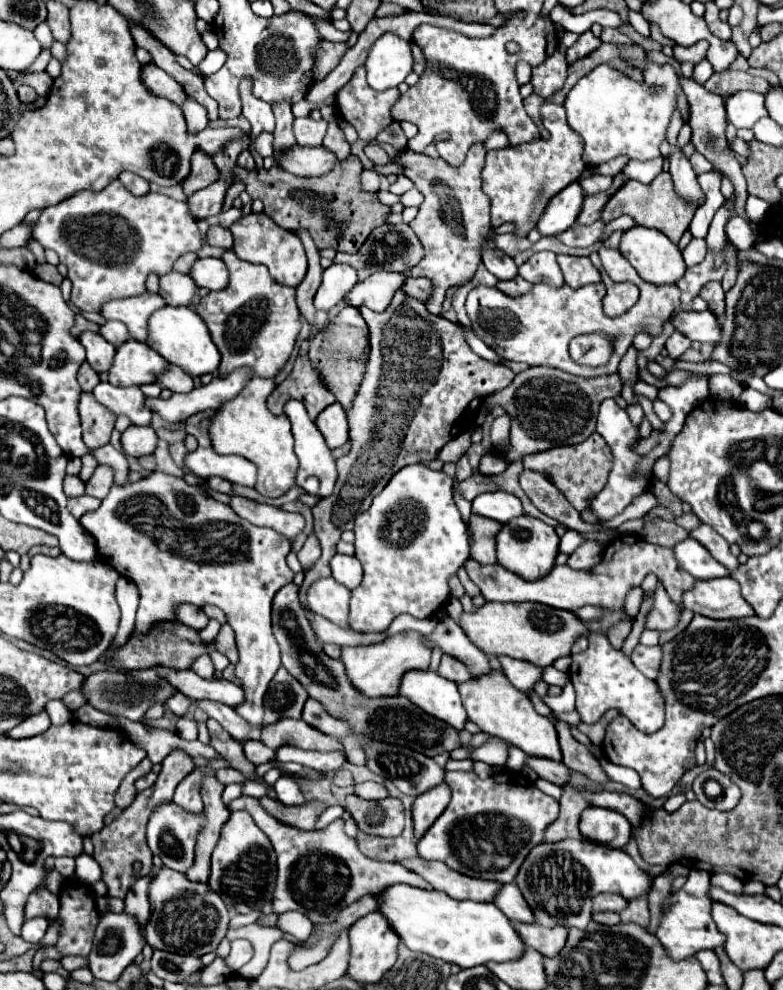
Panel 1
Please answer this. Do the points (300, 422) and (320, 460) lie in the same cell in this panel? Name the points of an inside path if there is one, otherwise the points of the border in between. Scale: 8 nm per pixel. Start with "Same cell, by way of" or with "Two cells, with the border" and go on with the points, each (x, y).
Same cell, by way of (308, 441)

